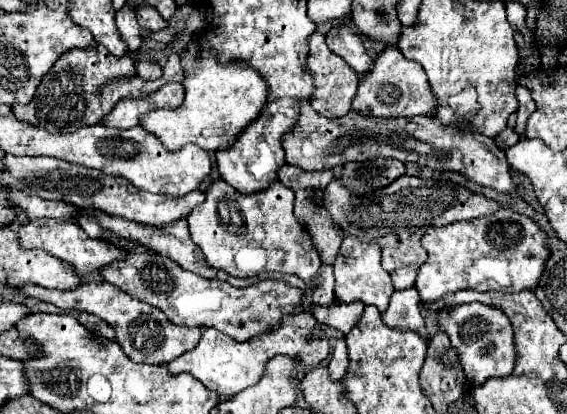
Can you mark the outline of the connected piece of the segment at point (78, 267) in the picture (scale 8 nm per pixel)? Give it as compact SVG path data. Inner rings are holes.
M39 219L19 227L17 233L21 237L23 249L43 249L63 261L69 261L79 275L99 271L101 267L113 263L115 259L125 259L129 255L125 249L121 249L115 243L103 243L103 239L89 239L87 233L77 223L71 223L71 221L65 223L57 219Z

